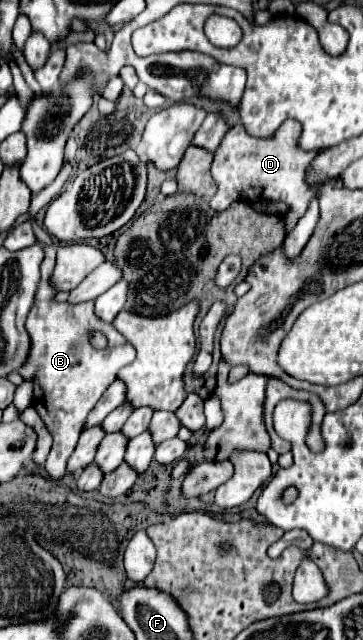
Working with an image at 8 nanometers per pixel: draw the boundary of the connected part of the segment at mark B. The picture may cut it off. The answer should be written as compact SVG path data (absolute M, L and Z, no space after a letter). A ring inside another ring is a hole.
M39 240L37 244L41 244L45 250L45 260L41 264L39 292L25 322L25 328L31 336L31 352L27 356L27 364L19 368L19 374L23 380L35 382L31 406L39 412L41 420L53 436L53 448L47 456L45 470L53 480L61 480L65 476L67 458L79 440L89 410L115 380L117 372L135 360L135 348L131 348L131 344L123 340L123 336L111 324L95 318L93 302L53 302L55 292L47 282L55 266L55 246L45 246ZM91 332L105 334L107 346L103 350L93 348Z

